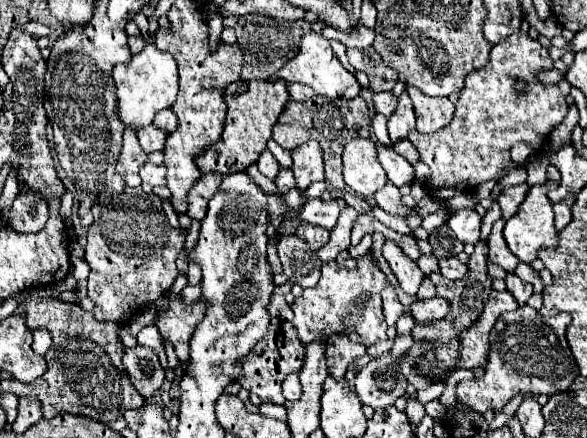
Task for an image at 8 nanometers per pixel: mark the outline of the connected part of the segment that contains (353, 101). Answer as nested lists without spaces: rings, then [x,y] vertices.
[[[314,96],[310,102],[296,102],[288,100],[286,110],[280,114],[278,122],[274,124],[272,138],[286,150],[294,150],[308,140],[318,140],[326,154],[326,180],[332,182],[336,190],[346,190],[342,178],[342,150],[354,138],[368,138],[370,136],[370,114],[366,100],[358,98],[322,98]]]

